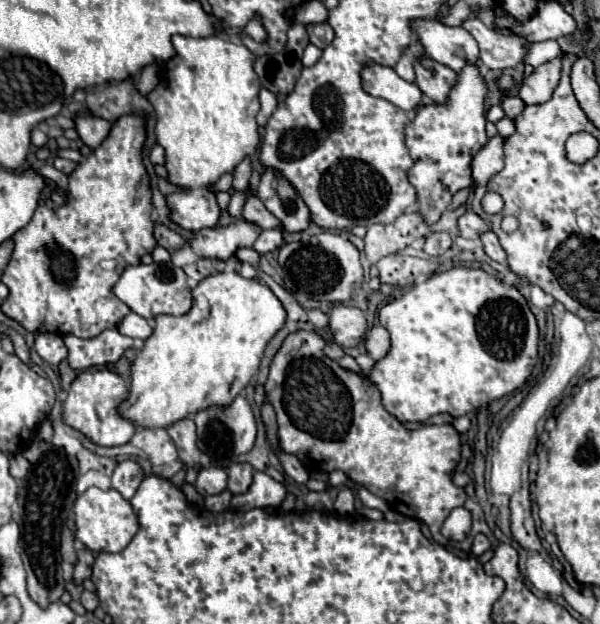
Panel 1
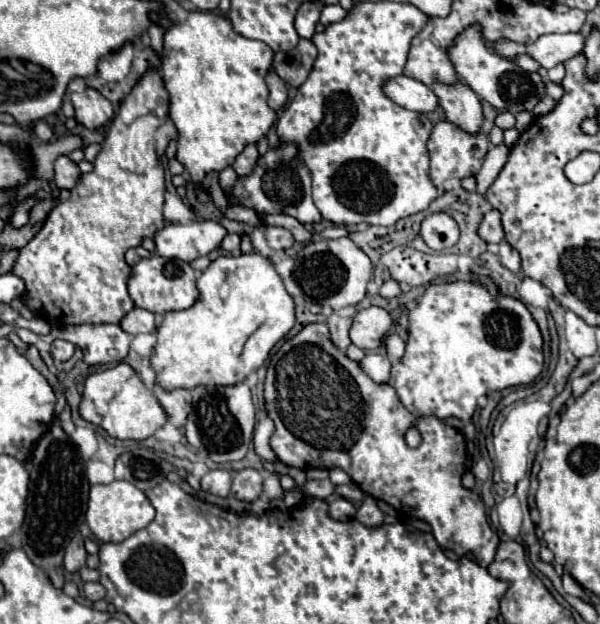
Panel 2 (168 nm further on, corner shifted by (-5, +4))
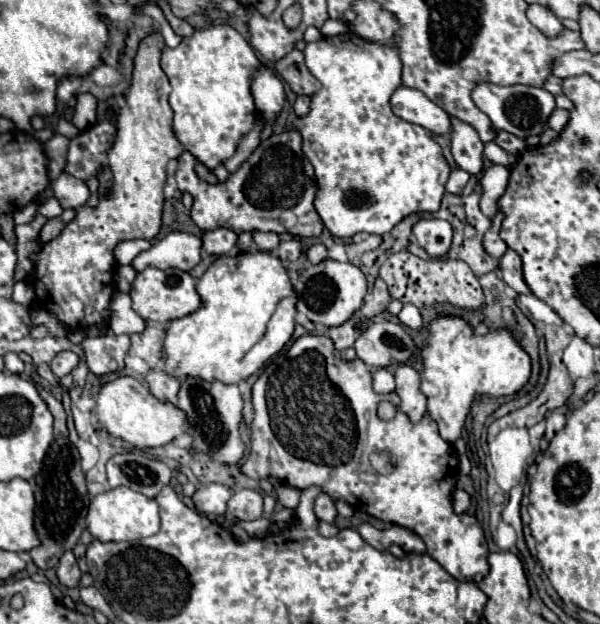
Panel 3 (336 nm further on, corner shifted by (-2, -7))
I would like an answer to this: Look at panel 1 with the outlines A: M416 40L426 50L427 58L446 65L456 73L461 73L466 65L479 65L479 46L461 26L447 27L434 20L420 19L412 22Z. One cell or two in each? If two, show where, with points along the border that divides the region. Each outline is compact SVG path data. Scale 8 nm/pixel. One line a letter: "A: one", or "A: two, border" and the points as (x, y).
A: one

